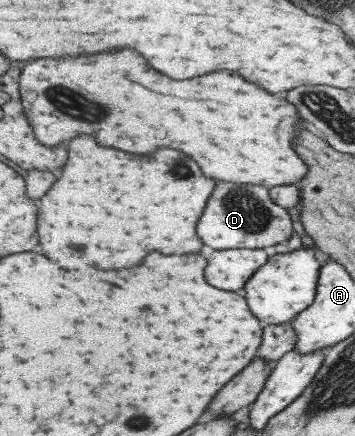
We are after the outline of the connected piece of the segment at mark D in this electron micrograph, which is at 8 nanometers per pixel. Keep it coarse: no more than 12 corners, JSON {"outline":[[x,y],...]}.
{"outline":[[219,182],[199,222],[215,250],[294,231],[270,187]]}

